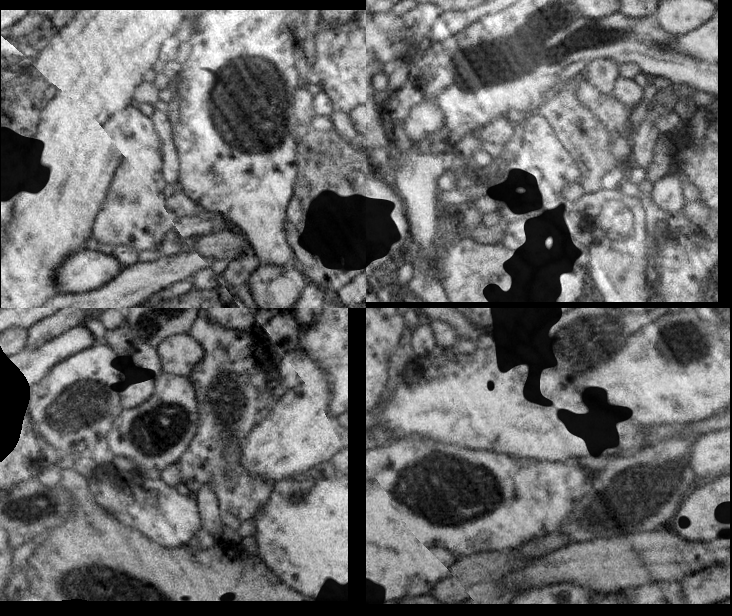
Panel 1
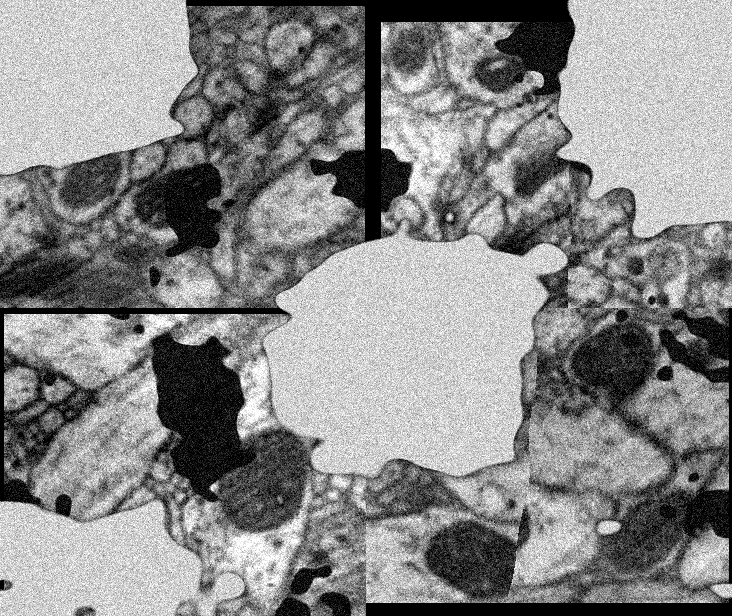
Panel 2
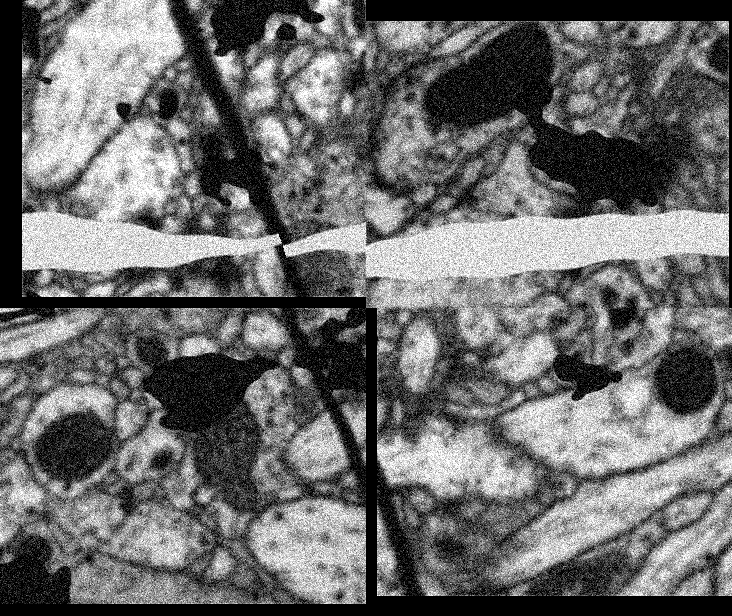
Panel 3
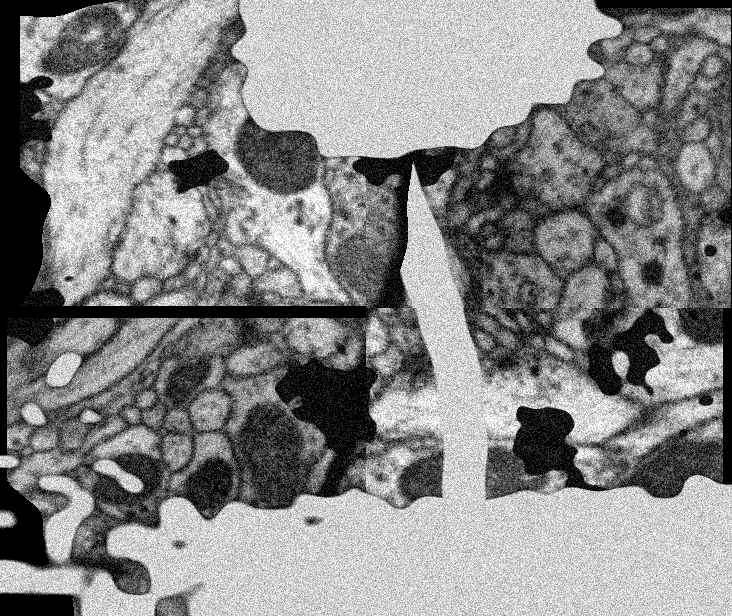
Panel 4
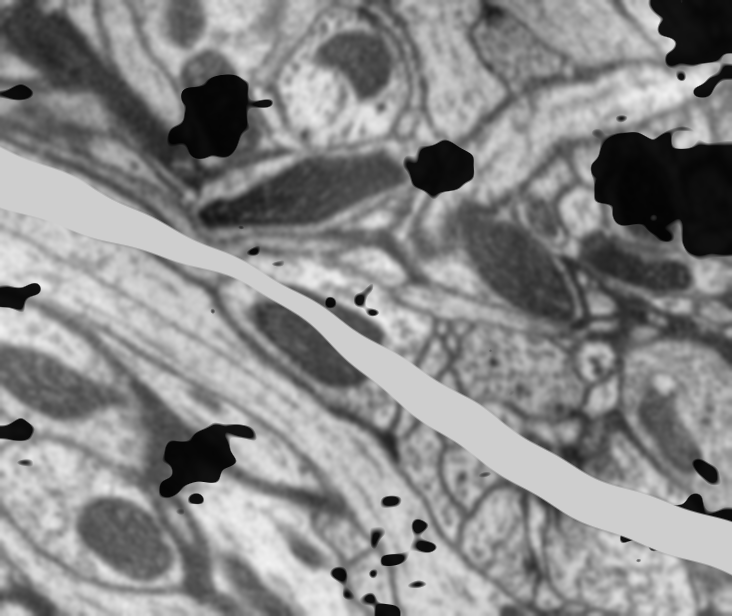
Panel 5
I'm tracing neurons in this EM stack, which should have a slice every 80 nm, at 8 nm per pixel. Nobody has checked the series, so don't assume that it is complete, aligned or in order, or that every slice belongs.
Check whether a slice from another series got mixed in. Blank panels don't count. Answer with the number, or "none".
5

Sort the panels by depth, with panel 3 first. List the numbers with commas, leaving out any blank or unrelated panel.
3, 4, 1, 2

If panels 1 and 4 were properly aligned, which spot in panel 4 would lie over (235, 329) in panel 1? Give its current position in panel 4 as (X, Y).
(270, 372)

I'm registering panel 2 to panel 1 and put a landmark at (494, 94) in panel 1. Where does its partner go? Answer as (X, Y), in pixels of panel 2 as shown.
(550, 194)

